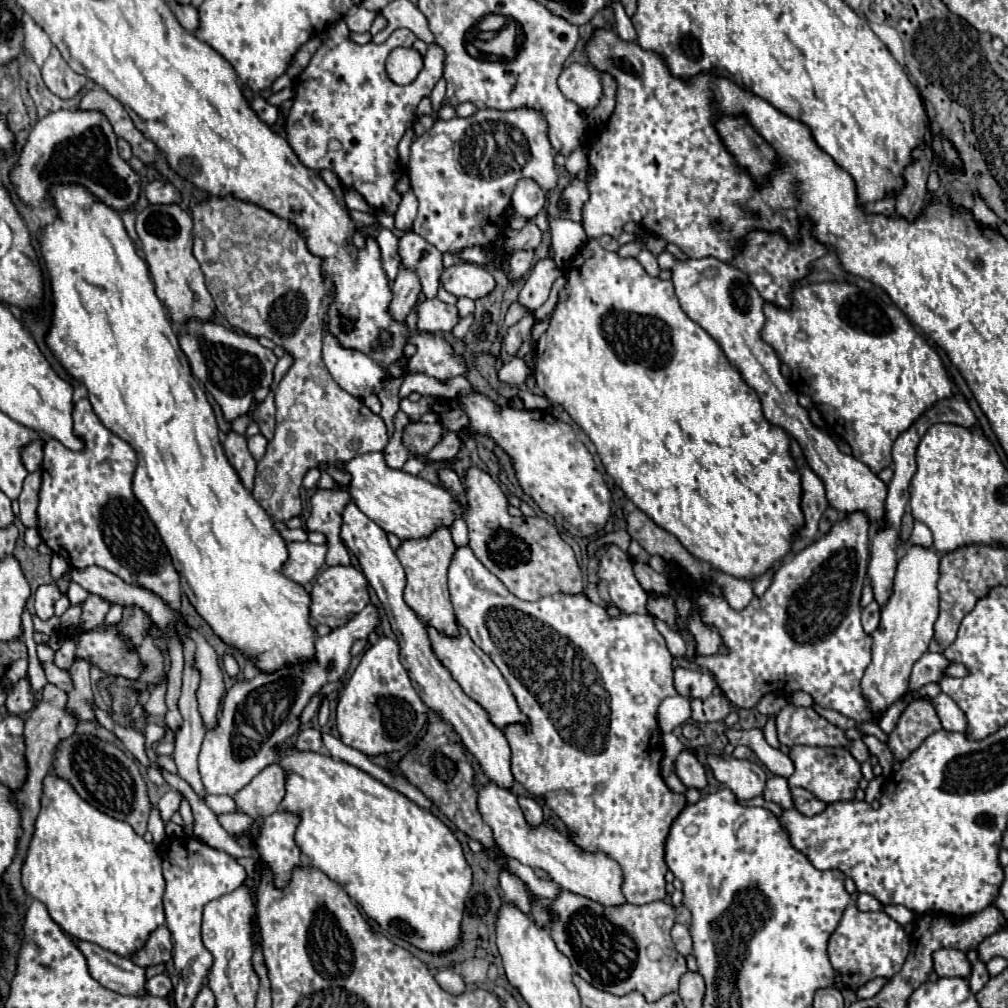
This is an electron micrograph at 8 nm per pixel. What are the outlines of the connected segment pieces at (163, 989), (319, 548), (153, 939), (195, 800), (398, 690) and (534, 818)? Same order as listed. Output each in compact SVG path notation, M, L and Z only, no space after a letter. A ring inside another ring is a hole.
M155 975L155 977L147 979L145 991L149 995L155 995L155 997L169 997L171 1005L173 1005L173 985L171 985L167 975Z
M287 543L289 557L283 565L283 573L302 586L308 586L325 563L327 545L313 543Z
M159 927L151 933L147 943L137 953L131 955L131 959L139 967L151 967L157 963L167 963L171 959L171 955L173 955L171 933L167 927Z
M163 771L163 777L165 777L165 781L169 781L177 791L181 791L187 797L194 817L193 837L203 841L206 845L223 850L232 857L253 855L251 849L241 847L230 837L218 822L217 816L198 798L187 781L183 781L181 777L173 777L167 771Z
M389 637L377 639L361 657L355 673L337 701L335 721L345 745L375 757L399 751L415 741L427 721L427 707L413 689L405 667L399 661L399 645Z
M519 797L519 805L521 805L525 821L529 825L541 825L543 811L541 811L541 805L539 805L537 799L533 799L533 797Z

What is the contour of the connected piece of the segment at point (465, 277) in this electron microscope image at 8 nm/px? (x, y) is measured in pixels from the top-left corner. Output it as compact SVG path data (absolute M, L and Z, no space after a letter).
M457 263L443 269L439 281L455 297L479 299L495 289L495 281L489 269L471 263Z

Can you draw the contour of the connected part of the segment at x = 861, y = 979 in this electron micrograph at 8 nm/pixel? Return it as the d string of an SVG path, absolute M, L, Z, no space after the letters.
M849 905L845 909L835 933L829 939L829 949L827 949L827 955L829 955L829 961L831 961L833 969L837 973L841 973L843 985L851 991L857 991L861 985L865 985L867 981L871 981L875 977L893 977L895 973L899 973L899 969L905 963L907 953L909 953L909 935L905 933L905 929L897 921L893 921L885 911L863 913L855 905Z

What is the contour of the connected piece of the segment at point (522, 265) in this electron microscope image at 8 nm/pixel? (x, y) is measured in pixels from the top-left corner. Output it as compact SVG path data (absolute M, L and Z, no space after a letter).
M517 251L509 257L509 281L517 283L521 281L521 277L531 269L531 261L533 261L533 253L531 251Z

